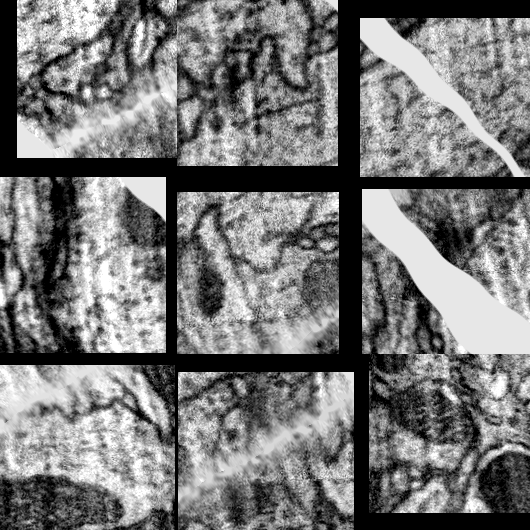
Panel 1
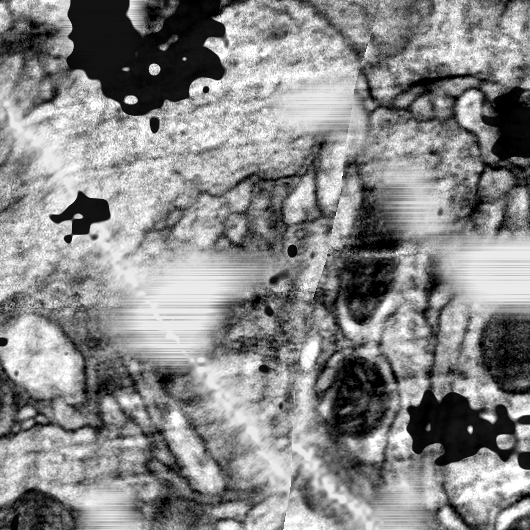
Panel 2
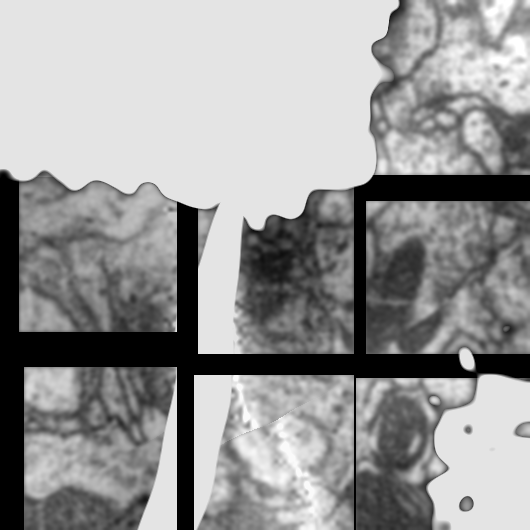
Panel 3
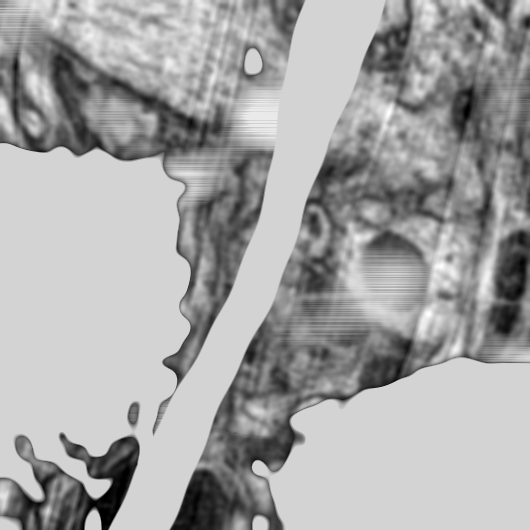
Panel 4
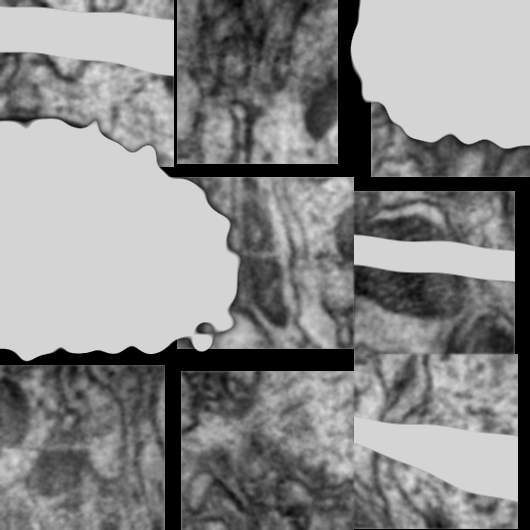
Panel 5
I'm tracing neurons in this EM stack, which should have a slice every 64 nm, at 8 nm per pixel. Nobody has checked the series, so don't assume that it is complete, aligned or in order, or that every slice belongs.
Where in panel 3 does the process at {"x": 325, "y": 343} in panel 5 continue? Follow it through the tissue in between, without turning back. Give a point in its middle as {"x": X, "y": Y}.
{"x": 252, "y": 447}

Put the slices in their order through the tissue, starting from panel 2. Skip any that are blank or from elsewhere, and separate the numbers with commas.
2, 3, 1, 4, 5

